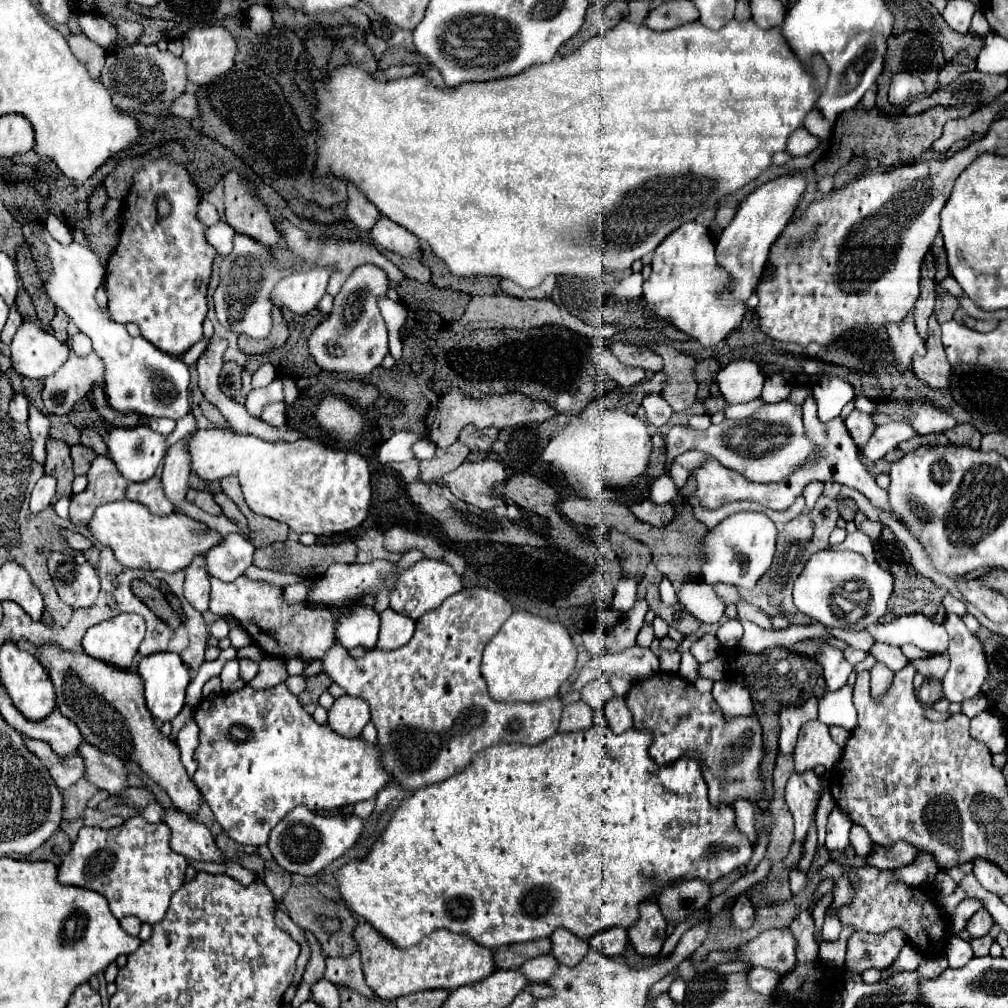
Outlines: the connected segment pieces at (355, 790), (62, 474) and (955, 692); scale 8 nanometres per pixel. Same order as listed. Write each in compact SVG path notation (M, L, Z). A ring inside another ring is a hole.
M284 683L262 691L254 691L246 685L240 691L204 699L198 703L194 719L200 727L200 747L196 749L198 769L192 779L226 835L240 845L266 845L270 829L298 805L304 805L310 811L354 805L376 797L376 793L392 781L392 775L388 775L384 767L378 743L368 743L362 737L340 737L328 723L316 723Z
M48 439L46 443L48 459L44 465L44 471L52 477L58 479L58 489L56 489L56 499L62 497L72 497L72 481L74 481L74 471L72 471L72 457L70 457L70 447L60 441L60 439Z
M946 615L944 627L950 635L950 647L948 647L950 669L942 681L944 683L944 697L948 701L964 701L964 699L970 699L980 693L984 681L988 679L988 661L984 657L984 649L980 645L980 639L972 631L968 631L968 627L964 625L964 621L958 615Z

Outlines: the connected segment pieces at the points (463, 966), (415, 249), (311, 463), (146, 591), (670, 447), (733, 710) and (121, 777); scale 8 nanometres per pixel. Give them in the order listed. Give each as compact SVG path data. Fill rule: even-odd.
M362 921L354 929L354 939L358 941L358 951L362 955L366 983L380 999L386 1001L394 1001L402 995L418 993L422 989L452 991L456 987L476 983L496 971L496 961L490 949L476 945L476 941L470 941L468 935L452 933L448 929L438 929L432 935L424 937L422 943L410 949L400 949L384 935L380 935L372 925Z
M380 215L374 223L374 227L368 231L370 237L382 245L384 249L390 249L394 253L400 253L400 255L412 255L412 253L420 253L422 247L418 243L418 239L406 231L404 227L396 225L394 221L390 221L388 217Z
M198 429L190 433L188 437L188 453L192 457L192 471L206 479L224 479L228 475L236 475L240 479L242 491L246 495L248 507L264 517L276 519L286 523L294 533L314 533L314 535L332 535L342 533L358 527L370 507L372 497L372 485L370 485L370 471L364 457L350 449L334 449L330 445L312 441L312 439L300 439L292 443L268 443L260 437L252 435L236 435L232 431L222 429Z
M134 581L132 583L132 591L134 591L134 595L142 601L142 603L146 603L164 623L168 623L170 625L170 629L178 629L180 627L180 617L172 611L172 607L168 605L168 601L166 601L166 597L156 589L156 587L152 587L150 583L146 583L146 581Z
M788 401L766 405L762 411L742 421L724 419L720 425L710 425L706 431L692 429L690 425L672 425L668 427L664 439L666 439L667 473L670 472L672 461L690 449L698 449L702 453L712 455L728 469L734 469L756 483L780 481L780 477L786 477L794 469L804 465L810 455L818 457L812 443L804 437L802 411Z
M726 679L716 681L712 695L718 701L718 705L720 705L720 709L724 711L726 717L736 717L736 715L748 717L748 715L754 713L750 693L740 683L726 681Z
M86 741L80 747L80 755L86 761L86 779L92 785L108 791L114 797L122 795L128 789L128 769L122 759L102 753Z

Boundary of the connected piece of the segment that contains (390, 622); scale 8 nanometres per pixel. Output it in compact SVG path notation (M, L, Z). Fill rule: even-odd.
M386 609L384 613L380 613L380 637L378 637L378 645L380 649L398 649L404 647L412 635L414 635L414 621L408 621L408 617L404 617L402 613L396 613L392 609Z

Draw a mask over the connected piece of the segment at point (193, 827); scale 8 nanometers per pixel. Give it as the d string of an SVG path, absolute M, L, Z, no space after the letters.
M168 809L164 823L172 831L172 849L186 859L194 861L212 861L212 863L226 863L226 855L218 849L212 833L206 825L192 821L184 813Z

